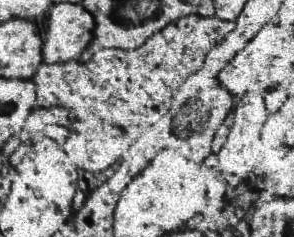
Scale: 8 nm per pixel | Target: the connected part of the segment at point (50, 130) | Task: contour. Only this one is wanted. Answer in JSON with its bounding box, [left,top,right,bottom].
[41,125,69,143]

